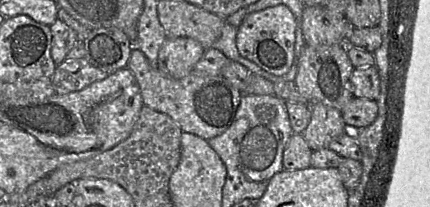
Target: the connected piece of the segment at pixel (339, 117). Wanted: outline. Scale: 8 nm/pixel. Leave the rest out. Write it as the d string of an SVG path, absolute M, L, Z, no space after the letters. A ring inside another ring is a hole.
M323 104L309 105L311 119L301 136L312 151L325 148L345 130L342 111Z

